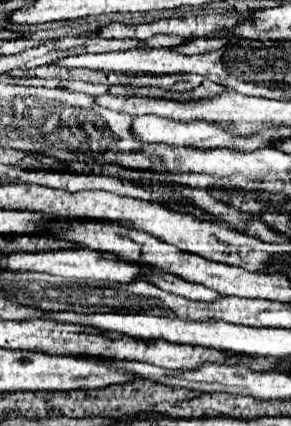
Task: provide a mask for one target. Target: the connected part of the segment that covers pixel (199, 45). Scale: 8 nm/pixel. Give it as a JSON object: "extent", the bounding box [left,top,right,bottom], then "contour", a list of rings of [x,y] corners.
{"extent":[174,38,232,54],"contour":[[[196,38],[192,40],[192,44],[184,44],[184,48],[174,48],[176,52],[184,52],[184,54],[204,54],[210,50],[216,50],[220,46],[224,46],[226,42],[232,40],[208,40],[208,38]]]}

